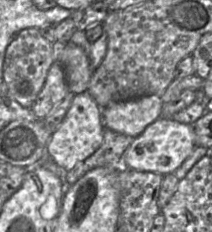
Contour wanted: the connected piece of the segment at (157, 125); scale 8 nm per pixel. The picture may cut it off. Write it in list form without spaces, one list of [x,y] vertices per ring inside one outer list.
[[[160,117],[134,138],[123,154],[122,165],[123,168],[166,175],[174,173],[192,154],[195,147],[194,125]]]

